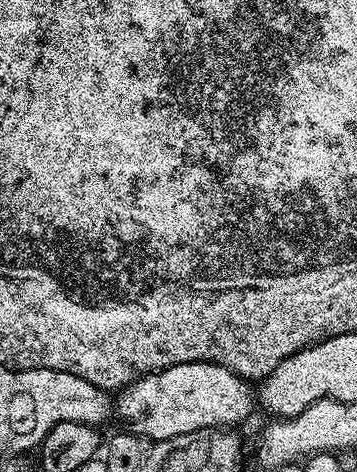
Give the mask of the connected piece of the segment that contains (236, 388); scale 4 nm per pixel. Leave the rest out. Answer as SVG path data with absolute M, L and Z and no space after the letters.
M194 361L193 363L181 363L173 367L163 368L156 373L149 373L140 377L138 381L132 381L118 394L113 409L124 421L130 432L139 437L146 437L148 442L173 439L177 435L189 435L193 431L202 429L223 429L239 425L254 409L257 409L257 397L246 380L239 374L226 369L223 365L215 365L211 361Z

